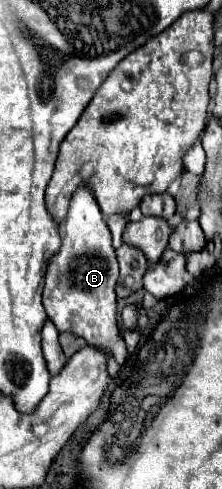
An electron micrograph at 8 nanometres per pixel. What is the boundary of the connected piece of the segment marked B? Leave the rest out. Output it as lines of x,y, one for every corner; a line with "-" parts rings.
81,183
73,193
69,213
61,225
63,243
61,249
49,259
43,289
47,317
59,331
73,331
89,345
109,353
109,375
117,381
127,359
125,341
119,335
115,317
115,283
119,279
119,261
115,247
111,245
111,231
87,183

